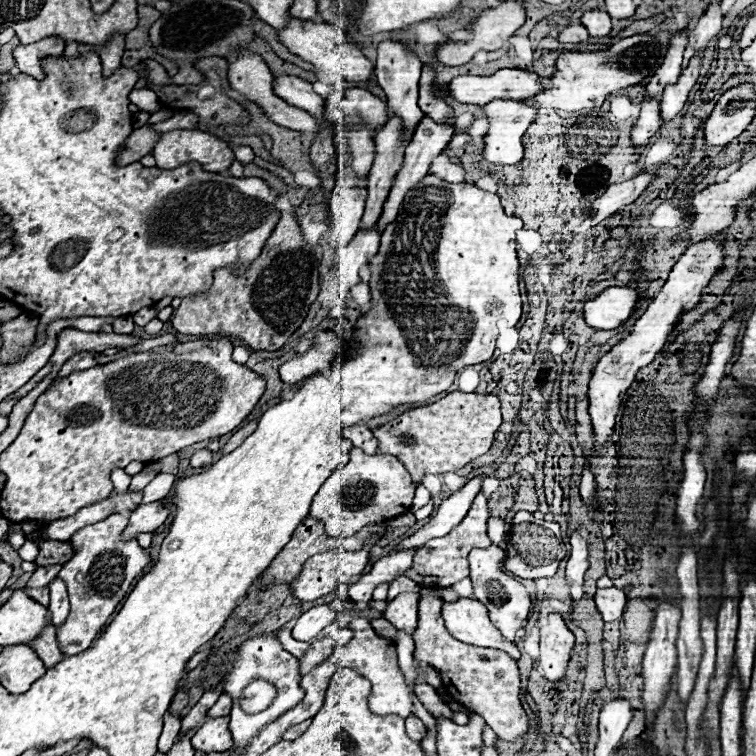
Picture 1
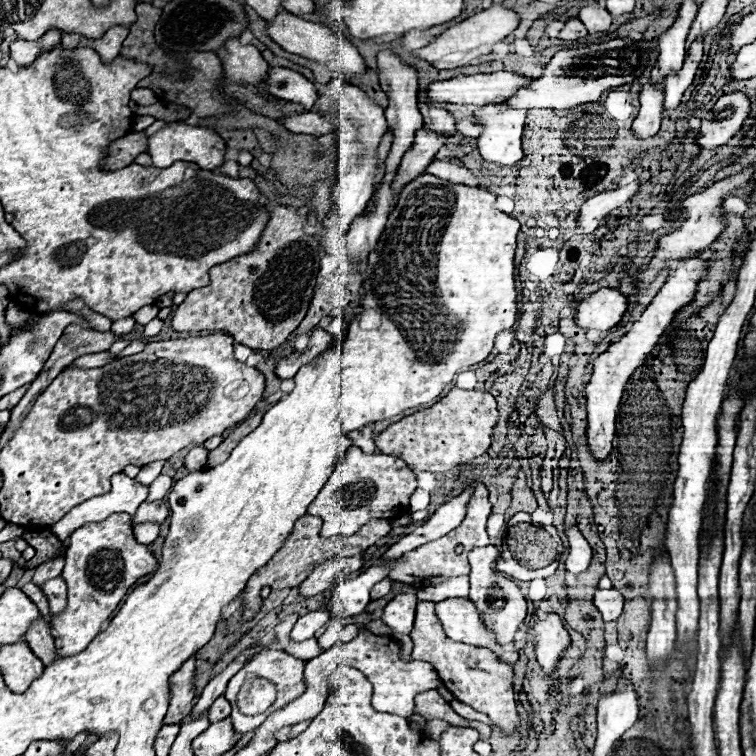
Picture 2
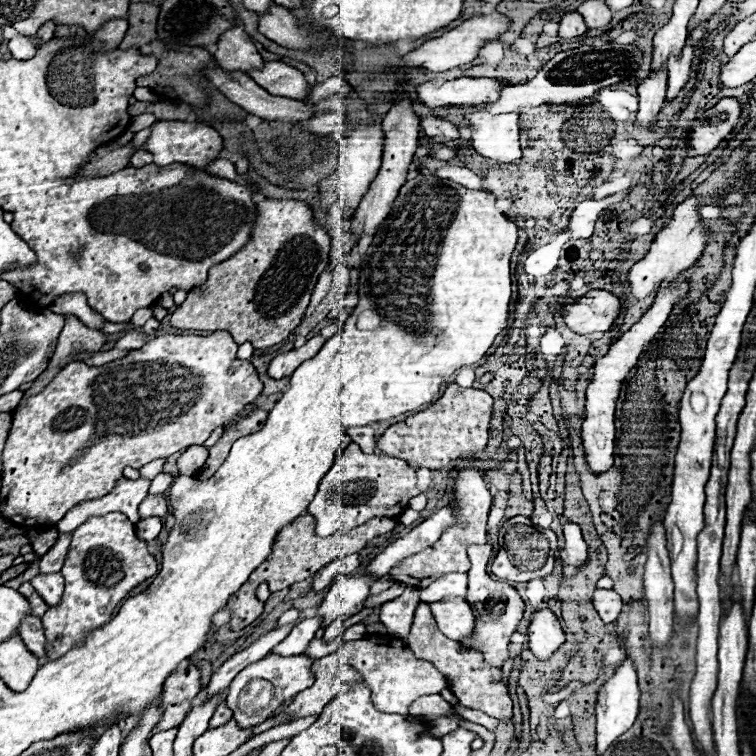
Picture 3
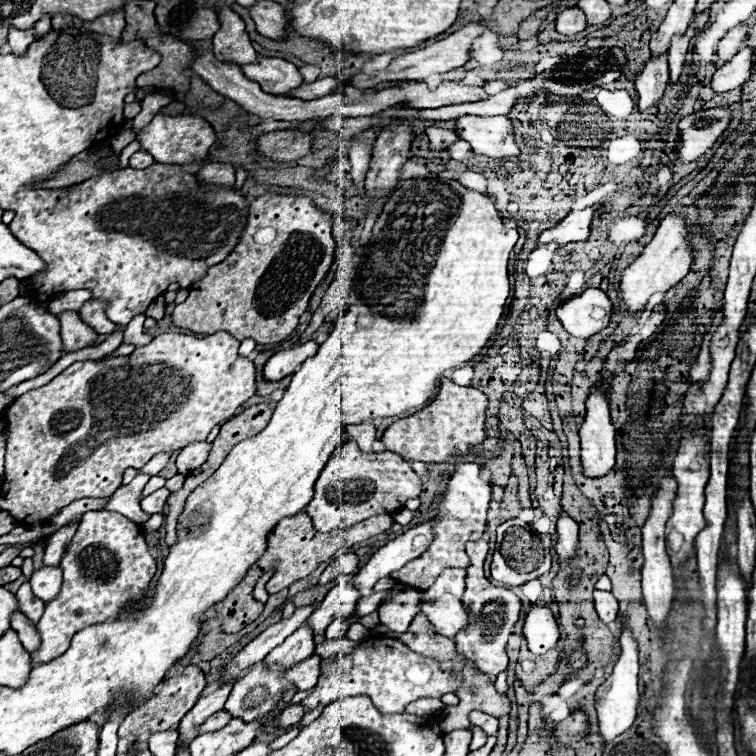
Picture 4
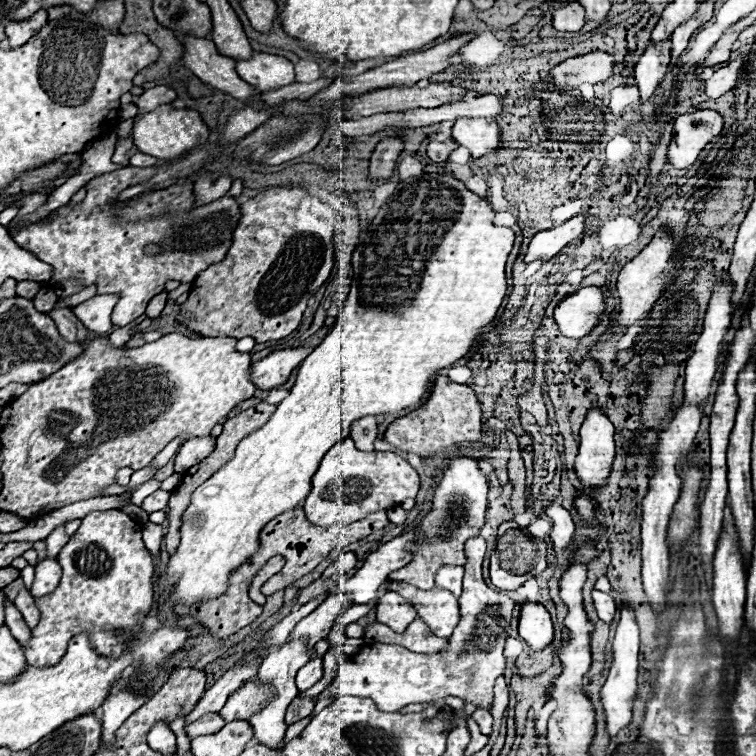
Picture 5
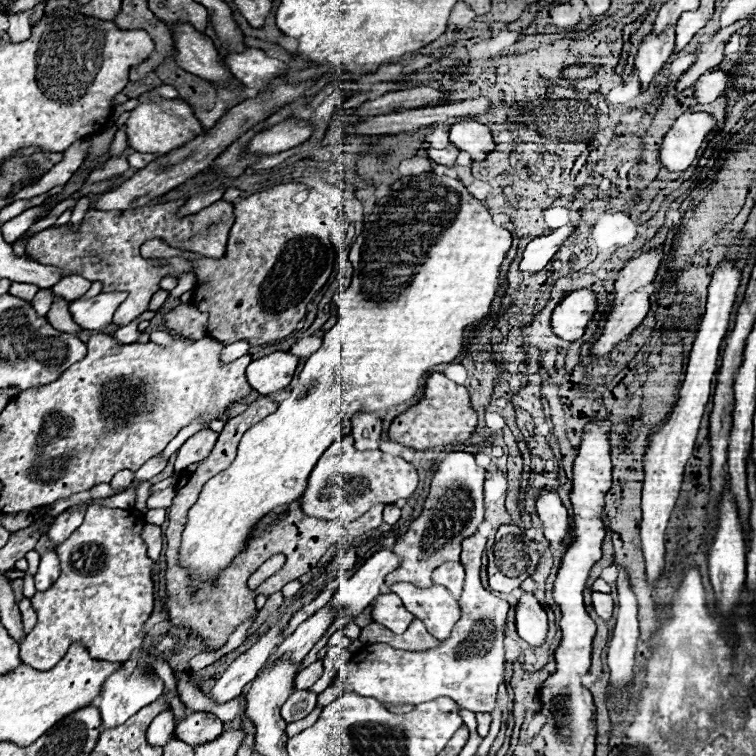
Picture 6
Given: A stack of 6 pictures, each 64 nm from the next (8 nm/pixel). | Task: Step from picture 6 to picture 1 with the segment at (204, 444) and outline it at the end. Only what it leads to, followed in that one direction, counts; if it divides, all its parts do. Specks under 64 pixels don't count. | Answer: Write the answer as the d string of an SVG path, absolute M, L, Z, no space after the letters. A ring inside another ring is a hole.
M198 450L192 460L190 460L190 466L192 468L210 468L214 464L214 454L210 450Z

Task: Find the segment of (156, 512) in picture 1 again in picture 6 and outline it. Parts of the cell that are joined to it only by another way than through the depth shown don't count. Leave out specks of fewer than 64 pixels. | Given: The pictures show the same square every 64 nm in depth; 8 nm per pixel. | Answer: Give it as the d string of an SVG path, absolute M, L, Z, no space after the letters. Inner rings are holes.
M168 488L168 490L158 490L158 492L152 492L150 496L148 496L148 508L150 510L154 510L154 508L170 508L170 504L172 504L172 498L176 496L176 492L174 492L174 488Z

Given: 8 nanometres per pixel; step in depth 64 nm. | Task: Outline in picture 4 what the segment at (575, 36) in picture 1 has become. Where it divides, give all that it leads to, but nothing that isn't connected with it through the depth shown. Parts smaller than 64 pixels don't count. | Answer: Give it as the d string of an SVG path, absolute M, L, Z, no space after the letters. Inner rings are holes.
M566 8L556 16L556 30L564 36L574 36L578 32L582 32L586 28L586 18L582 14L582 10L574 8Z

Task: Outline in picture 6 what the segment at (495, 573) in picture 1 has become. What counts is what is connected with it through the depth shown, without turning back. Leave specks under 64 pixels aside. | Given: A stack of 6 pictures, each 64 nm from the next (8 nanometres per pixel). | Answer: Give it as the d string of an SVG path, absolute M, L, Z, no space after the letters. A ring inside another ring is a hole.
M478 532L462 542L462 564L466 566L466 586L460 602L460 620L450 638L440 646L422 652L398 650L388 644L370 644L340 670L342 692L376 698L380 704L422 704L440 696L454 698L470 712L492 712L498 684L504 680L504 628L510 604L492 596L480 582L480 560L486 538Z

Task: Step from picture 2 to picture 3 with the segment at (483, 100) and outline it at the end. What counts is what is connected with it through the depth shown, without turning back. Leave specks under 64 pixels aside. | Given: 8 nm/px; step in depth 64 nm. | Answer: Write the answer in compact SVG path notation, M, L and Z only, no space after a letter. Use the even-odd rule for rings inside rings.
M456 78L448 80L440 86L432 82L420 84L416 88L416 98L426 106L464 106L464 104L478 104L478 102L494 102L500 98L500 90L510 86L502 78Z

